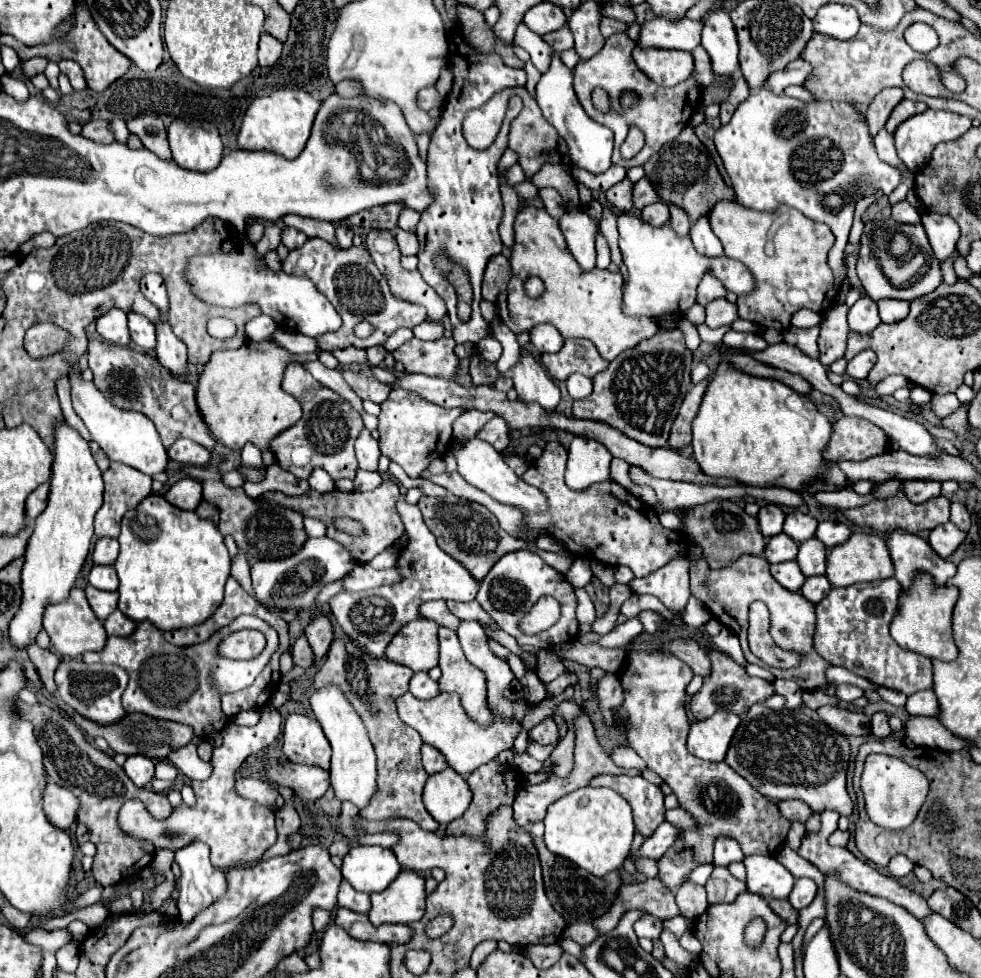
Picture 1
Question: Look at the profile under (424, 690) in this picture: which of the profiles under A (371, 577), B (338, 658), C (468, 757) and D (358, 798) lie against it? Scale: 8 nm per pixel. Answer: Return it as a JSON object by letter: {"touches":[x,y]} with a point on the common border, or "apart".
{"A":"apart","B":{"touches":[409,680]},"C":{"touches":[422,699]},"D":"apart"}

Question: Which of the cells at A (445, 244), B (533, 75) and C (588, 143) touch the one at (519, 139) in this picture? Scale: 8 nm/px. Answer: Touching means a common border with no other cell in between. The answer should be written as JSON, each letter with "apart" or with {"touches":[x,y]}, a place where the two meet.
{"A":{"touches":[515,116]},"B":{"touches":[529,91]},"C":{"touches":[545,118]}}

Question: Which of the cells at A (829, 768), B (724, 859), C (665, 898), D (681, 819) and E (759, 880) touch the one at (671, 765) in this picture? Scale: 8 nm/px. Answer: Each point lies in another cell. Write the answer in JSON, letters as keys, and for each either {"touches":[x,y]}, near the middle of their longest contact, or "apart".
{"A":{"touches":[748,782]},"B":{"touches":[731,839]},"C":{"touches":[664,885]},"D":{"touches":[690,816]},"E":{"touches":[760,854]}}

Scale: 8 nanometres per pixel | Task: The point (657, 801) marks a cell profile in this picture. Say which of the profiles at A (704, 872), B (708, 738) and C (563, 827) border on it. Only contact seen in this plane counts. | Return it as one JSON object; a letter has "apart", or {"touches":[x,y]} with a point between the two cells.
{"A":"apart","B":"apart","C":{"touches":[621,797]}}

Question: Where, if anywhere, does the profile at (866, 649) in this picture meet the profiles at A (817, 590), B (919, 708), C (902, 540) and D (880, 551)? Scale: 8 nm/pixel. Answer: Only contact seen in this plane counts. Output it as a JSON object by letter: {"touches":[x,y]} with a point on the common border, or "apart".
{"A":{"touches":[824,597]},"B":{"touches":[919,690]},"C":{"touches":[898,581]},"D":{"touches":[863,581]}}

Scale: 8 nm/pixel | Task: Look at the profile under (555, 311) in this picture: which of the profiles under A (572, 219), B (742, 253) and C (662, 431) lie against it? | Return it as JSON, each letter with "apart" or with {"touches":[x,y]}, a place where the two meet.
{"A":{"touches":[571,252]},"B":"apart","C":{"touches":[635,345]}}

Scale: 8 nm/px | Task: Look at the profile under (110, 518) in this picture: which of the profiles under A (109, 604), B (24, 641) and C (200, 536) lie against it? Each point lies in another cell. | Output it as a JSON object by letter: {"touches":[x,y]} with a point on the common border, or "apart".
{"A":"apart","B":{"touches":[101,504]},"C":{"touches":[128,511]}}

